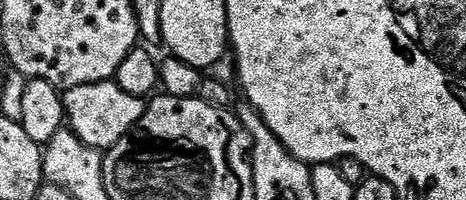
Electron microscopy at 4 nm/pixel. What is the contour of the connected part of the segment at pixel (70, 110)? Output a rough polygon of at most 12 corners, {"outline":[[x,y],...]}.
{"outline":[[112,80],[70,88],[66,122],[107,152],[136,127],[145,99]]}

